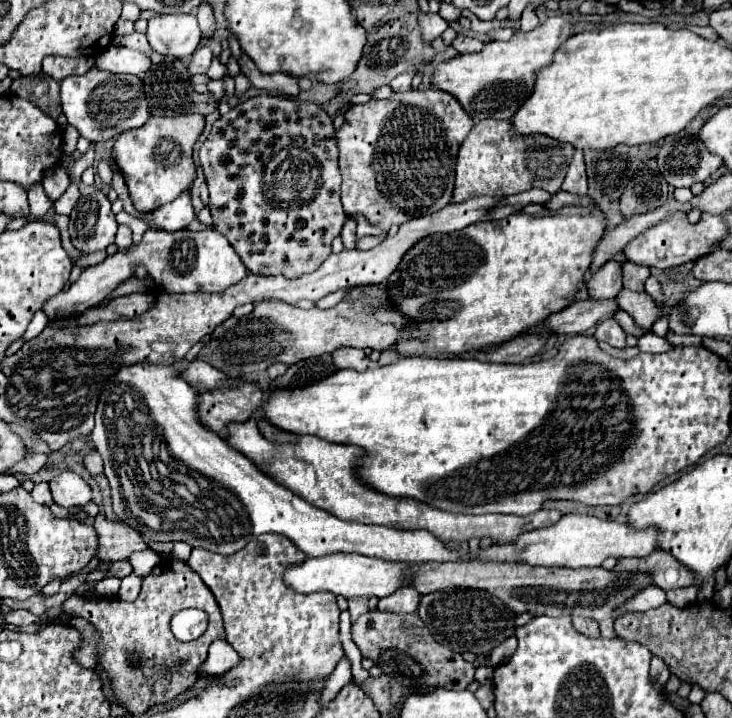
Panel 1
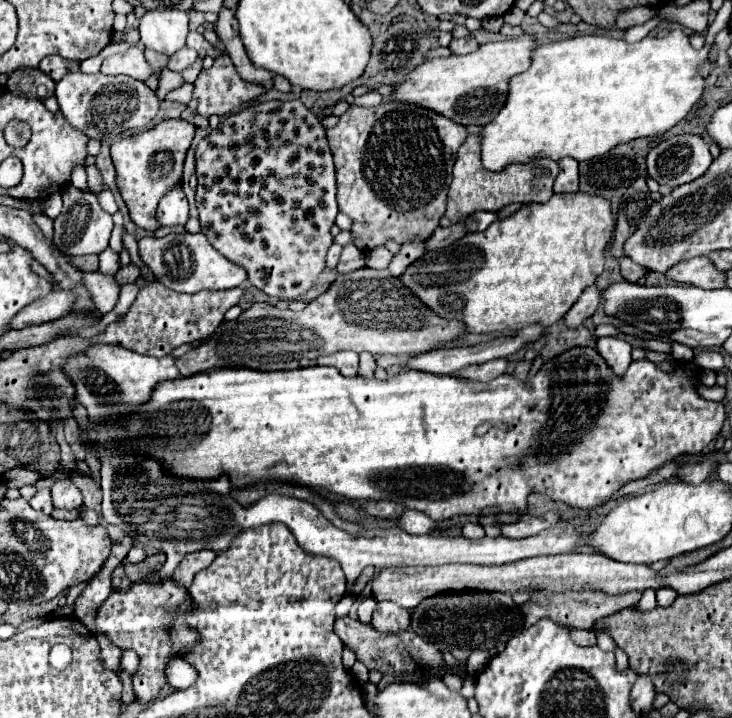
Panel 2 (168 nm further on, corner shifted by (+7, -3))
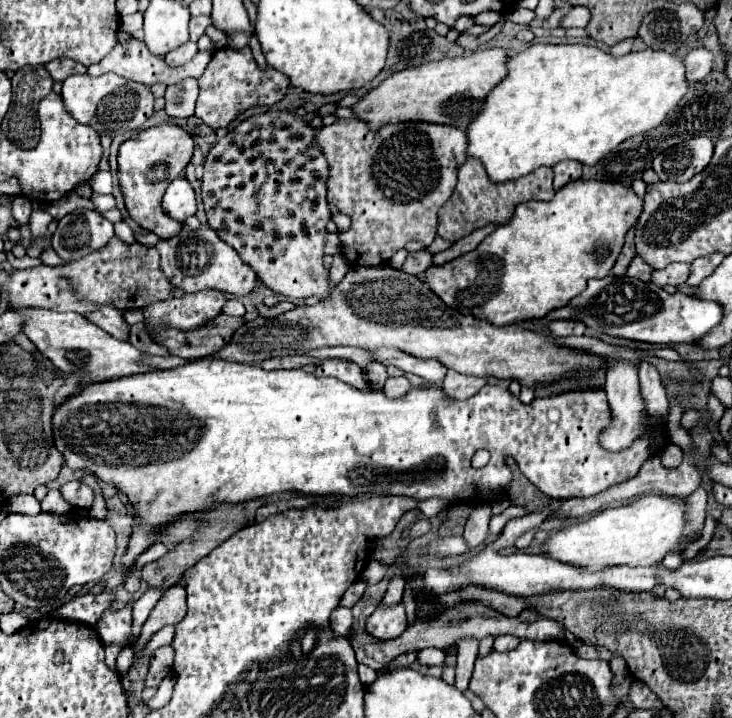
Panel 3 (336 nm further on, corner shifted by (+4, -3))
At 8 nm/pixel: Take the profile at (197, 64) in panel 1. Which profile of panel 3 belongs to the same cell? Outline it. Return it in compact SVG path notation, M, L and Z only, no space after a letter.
M187 42L187 44L179 46L177 50L171 50L169 54L165 54L165 62L167 62L169 66L183 66L183 64L187 64L195 54L197 54L197 44L195 44L195 42Z

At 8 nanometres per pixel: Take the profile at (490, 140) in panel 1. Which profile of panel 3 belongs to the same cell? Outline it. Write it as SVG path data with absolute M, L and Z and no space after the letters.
M467 158L465 164L459 168L459 182L449 198L449 202L439 210L439 236L445 240L459 240L473 230L493 222L493 224L505 224L511 216L517 204L529 202L529 200L551 200L555 196L553 190L553 168L541 166L531 174L525 174L517 180L509 182L491 182L481 160Z

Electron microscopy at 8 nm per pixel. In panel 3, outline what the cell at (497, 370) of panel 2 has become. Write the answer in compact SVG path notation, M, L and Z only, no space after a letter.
M449 370L447 376L445 376L445 380L441 382L443 390L447 392L447 396L457 398L457 400L463 400L463 398L473 396L473 394L479 392L485 384L487 384L487 378L465 376L465 374L459 374L459 372L455 372L455 370Z

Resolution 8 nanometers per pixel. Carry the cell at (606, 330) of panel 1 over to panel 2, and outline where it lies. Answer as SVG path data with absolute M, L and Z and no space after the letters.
M600 338L596 342L596 348L600 356L608 362L612 372L618 372L618 376L624 376L624 372L628 370L628 364L632 362L630 344L620 338Z

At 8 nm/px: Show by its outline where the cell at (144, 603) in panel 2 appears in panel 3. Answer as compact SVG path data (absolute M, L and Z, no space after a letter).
M133 602L125 604L121 610L107 610L95 624L103 644L129 646L133 628Z

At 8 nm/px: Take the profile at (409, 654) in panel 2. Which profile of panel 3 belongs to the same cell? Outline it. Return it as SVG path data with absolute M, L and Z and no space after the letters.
M335 608L335 612L331 614L331 628L335 634L339 636L349 636L353 630L353 614L349 608Z

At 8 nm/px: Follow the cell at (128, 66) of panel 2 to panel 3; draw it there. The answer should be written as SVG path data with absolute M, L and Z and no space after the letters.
M131 38L127 44L117 44L101 62L97 64L91 64L87 68L87 72L91 76L99 76L99 74L107 74L107 72L115 72L119 76L125 76L127 80L135 80L135 82L141 82L141 84L147 84L147 86L153 86L157 82L163 82L163 84L177 84L179 80L185 80L185 78L199 78L203 74L203 70L207 68L211 60L211 52L199 52L191 62L187 62L185 66L179 66L179 68L169 68L165 64L163 58L155 56L149 52L149 48L145 46L143 40L137 40L137 38Z

